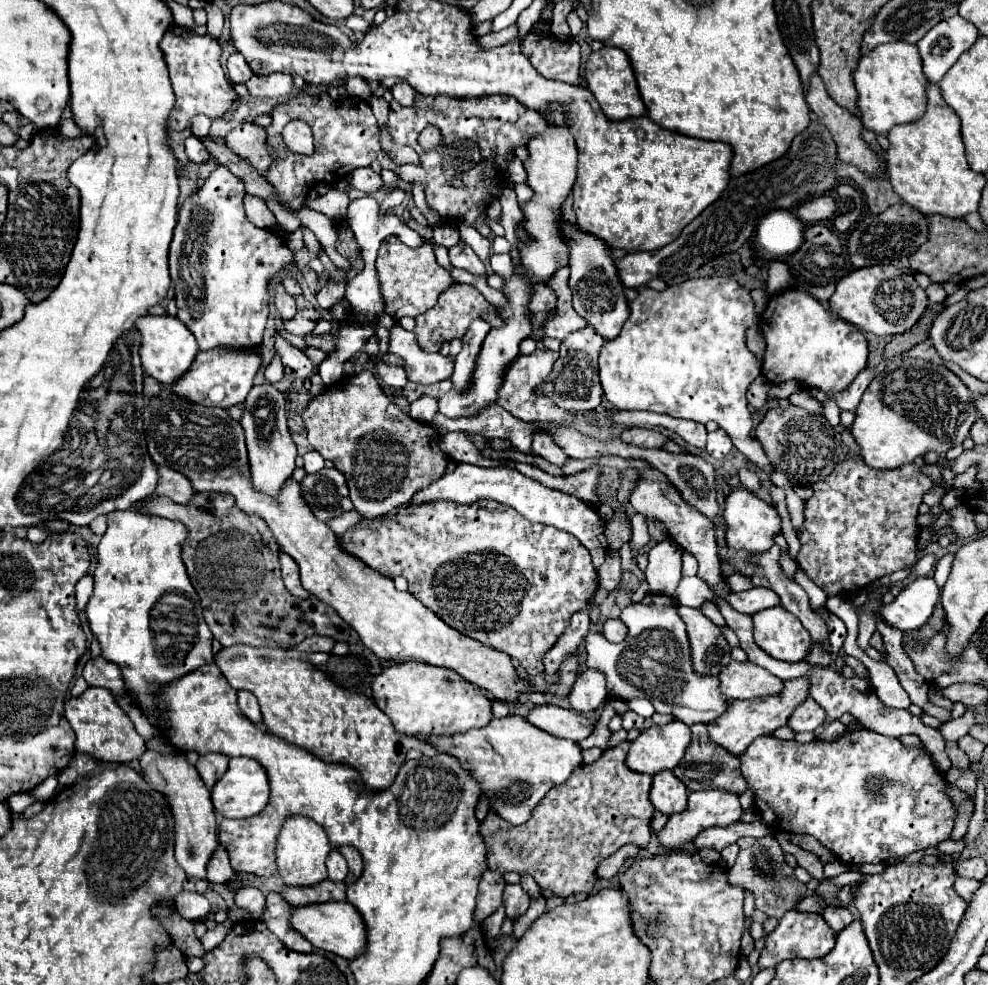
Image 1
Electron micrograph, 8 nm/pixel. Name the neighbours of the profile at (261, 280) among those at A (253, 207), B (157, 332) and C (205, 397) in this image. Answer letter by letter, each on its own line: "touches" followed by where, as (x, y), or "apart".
A: touches (251, 221)
B: touches (190, 331)
C: touches (230, 347)

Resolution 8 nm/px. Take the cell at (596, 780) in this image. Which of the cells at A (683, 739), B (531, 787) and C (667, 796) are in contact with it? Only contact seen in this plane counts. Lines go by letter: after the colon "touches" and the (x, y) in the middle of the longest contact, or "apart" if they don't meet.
A: touches (633, 769)
B: touches (536, 804)
C: touches (649, 794)

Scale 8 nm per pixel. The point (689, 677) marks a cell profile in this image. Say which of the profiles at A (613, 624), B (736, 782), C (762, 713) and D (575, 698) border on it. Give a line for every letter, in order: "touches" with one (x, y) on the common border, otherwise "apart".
A: touches (617, 641)
B: touches (699, 722)
C: touches (719, 715)
D: touches (602, 673)

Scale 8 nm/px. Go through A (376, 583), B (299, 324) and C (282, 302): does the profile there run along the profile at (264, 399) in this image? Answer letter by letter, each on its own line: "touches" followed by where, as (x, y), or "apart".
A: touches (249, 467)
B: apart
C: apart

